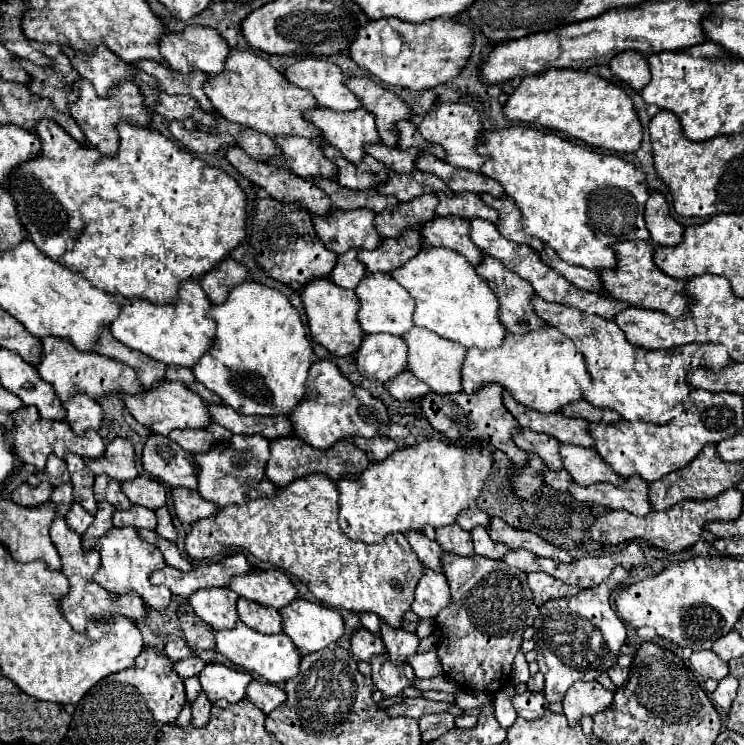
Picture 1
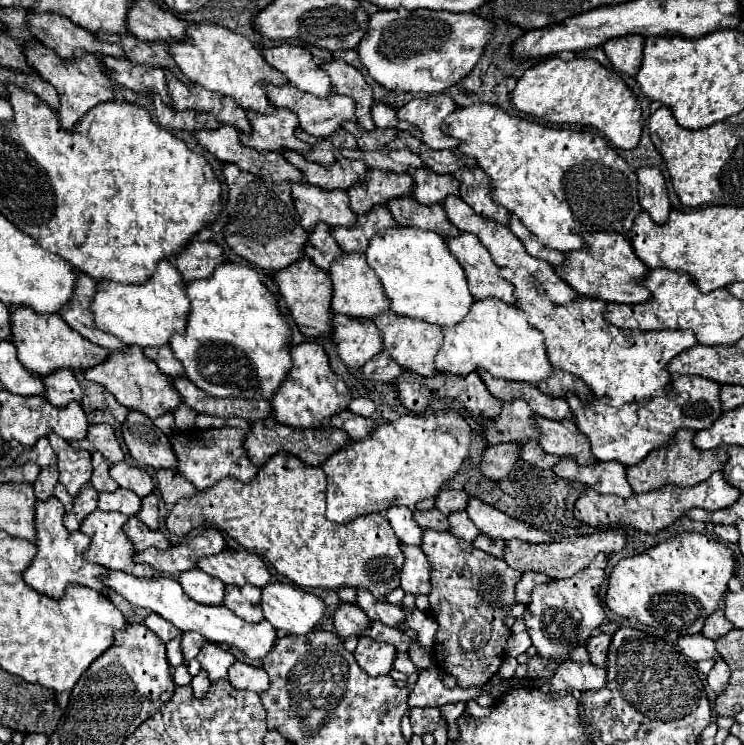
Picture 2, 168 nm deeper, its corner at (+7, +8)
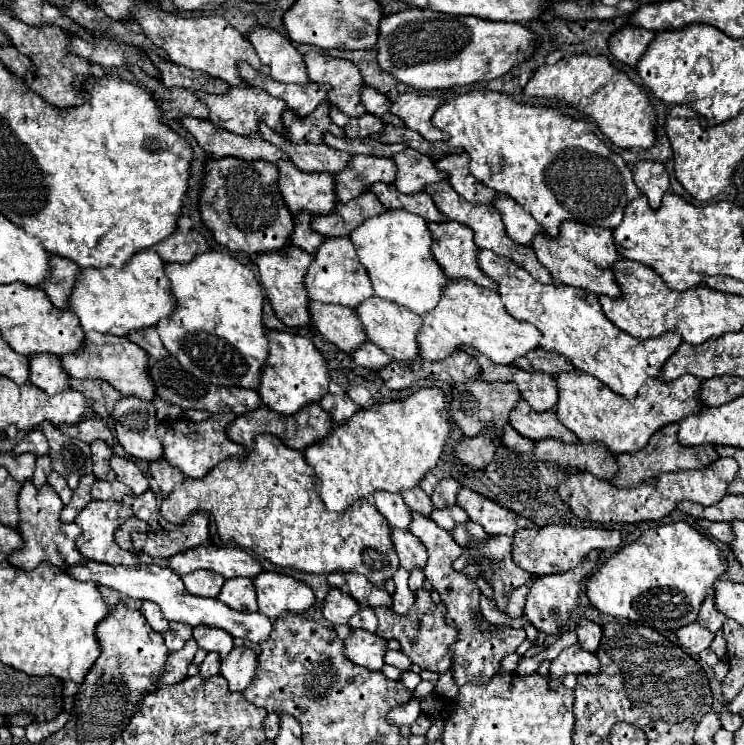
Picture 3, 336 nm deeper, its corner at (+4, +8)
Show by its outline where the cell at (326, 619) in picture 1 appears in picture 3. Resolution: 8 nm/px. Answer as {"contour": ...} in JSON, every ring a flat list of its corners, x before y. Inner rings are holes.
{"contour":[[262,572,254,578,254,586,258,594,258,612,270,620,276,620,286,612,302,616,316,602,310,586,286,574]]}

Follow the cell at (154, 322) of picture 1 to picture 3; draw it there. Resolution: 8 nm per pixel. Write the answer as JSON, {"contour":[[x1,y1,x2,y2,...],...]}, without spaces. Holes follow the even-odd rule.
{"contour":[[148,248,142,254,138,252,130,264,124,266,124,270,82,270,80,280,76,280,76,288,72,292,70,310,80,318,84,332,96,330,100,334,128,336,130,332,156,328,162,318,172,318,176,304,178,302,170,292,170,280,164,272,164,260,156,254,154,248]]}

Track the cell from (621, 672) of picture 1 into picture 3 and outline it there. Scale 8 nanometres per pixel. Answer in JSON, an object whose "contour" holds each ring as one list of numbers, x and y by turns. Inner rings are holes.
{"contour":[[582,618,580,626,576,628,576,634,578,634,578,644,588,650,588,652,596,652,596,648,600,646,600,640,602,640,602,628,586,618]]}

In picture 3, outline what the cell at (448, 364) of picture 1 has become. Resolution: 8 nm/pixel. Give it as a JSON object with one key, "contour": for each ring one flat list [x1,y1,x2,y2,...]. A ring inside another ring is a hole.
{"contour":[[374,296,372,300,366,300,366,304,360,304,356,312,360,316,360,322,366,328,368,340,374,342,378,348,382,348,388,356,400,362,410,362,420,356,416,338,422,330,422,316,416,316,414,312,408,312,408,308,400,308,398,304,392,304,388,300,380,300,378,296]]}

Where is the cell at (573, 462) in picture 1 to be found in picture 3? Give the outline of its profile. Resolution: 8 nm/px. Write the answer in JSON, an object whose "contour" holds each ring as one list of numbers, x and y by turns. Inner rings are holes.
{"contour":[[520,400,520,404,516,404,516,408,512,410,510,426,530,440,554,438,566,444,578,442,578,438,572,432,568,432,568,428,564,428,564,424,558,420,554,410,538,414,538,412,532,412,532,408,524,400]]}

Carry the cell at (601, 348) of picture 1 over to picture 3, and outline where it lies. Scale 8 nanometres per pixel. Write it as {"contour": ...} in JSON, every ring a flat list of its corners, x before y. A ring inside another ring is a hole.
{"contour":[[480,250,478,264,480,270,484,270,494,282,500,284,498,292,508,314,516,320,534,324,542,332,540,348,558,352,560,356,570,360,576,370,596,376,620,396,636,398,638,394,642,394,646,380,660,376,664,362,676,352,682,342,682,336,676,330,646,340,634,338,622,332,604,316,596,294,566,284,540,284,524,268,512,264,510,260,504,260,502,256,496,256,494,252]]}

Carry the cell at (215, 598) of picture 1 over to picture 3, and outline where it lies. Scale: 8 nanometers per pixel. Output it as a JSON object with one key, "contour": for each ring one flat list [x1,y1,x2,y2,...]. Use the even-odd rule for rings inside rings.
{"contour":[[196,570,196,572,184,574,182,580,184,580,184,586,190,594,206,596,206,598,216,598,222,590,222,584,224,584,224,578,216,572,210,572,210,570]]}

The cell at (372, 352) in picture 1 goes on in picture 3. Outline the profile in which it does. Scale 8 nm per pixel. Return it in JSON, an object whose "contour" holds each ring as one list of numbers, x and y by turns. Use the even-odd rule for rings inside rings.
{"contour":[[310,302,310,316,320,334,346,354,356,352,362,344,368,342,364,326,352,308]]}

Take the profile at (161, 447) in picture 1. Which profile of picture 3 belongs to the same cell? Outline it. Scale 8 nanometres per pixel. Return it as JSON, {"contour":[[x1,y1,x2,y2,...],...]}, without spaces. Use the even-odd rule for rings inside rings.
{"contour":[[120,398,114,406,116,438,122,448,140,460,160,460,164,448,156,436,156,410,152,402,140,398]]}

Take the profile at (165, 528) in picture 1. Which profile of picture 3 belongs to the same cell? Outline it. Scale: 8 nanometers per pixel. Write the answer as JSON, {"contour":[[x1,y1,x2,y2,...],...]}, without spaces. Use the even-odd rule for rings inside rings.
{"contour":[[152,490,144,492,142,496,134,496,132,498,132,512,136,518,148,522,154,530,160,530,160,524,158,524,158,516,160,516,160,508,156,504,156,496]]}

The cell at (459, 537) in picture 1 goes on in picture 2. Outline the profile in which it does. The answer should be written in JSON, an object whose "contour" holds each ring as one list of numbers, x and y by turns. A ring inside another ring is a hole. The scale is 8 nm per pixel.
{"contour":[[431,508,431,510,427,510,427,512,413,510,413,516,415,516,417,524,423,526,423,528,431,528,431,530,449,530,447,516,441,514,437,508]]}

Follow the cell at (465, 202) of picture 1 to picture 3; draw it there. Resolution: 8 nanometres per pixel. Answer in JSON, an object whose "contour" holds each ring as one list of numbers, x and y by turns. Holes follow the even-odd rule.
{"contour":[[408,148,408,152,402,152,400,156,394,156,394,162,398,166,398,178,394,186,404,194,422,192,428,184,448,180,448,174,440,172,430,156,420,154,412,148]]}

